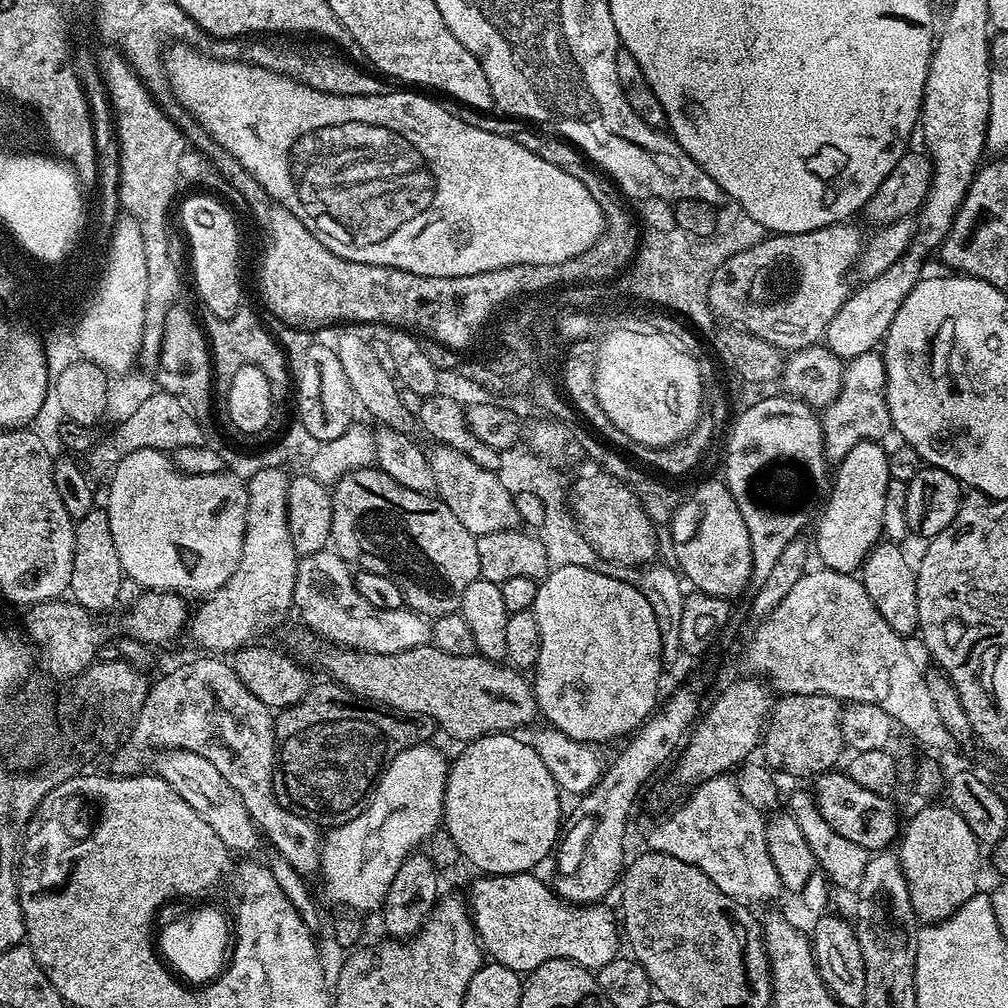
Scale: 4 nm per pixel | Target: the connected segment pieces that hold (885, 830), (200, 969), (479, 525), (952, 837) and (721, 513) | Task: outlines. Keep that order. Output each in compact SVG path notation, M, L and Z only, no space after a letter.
M840 770L820 773L813 779L812 784L812 794L819 813L829 823L830 828L841 834L842 838L857 843L872 854L885 851L893 845L900 832L900 821L898 822L896 808L889 797L863 789L846 772Z
M198 908L174 922L158 934L158 950L169 967L187 983L205 985L223 971L230 948L230 922L214 908Z
M436 444L427 449L430 462L430 474L434 474L435 493L443 500L446 506L477 537L490 534L498 530L517 527L516 502L513 493L502 486L499 475L491 468L478 466L466 454L454 450L445 444Z
M947 803L932 804L912 816L899 837L898 855L902 874L909 886L910 902L917 921L936 924L950 918L971 896L977 893L975 876L981 870L982 845L974 830L966 826L966 818Z
M723 479L708 480L692 497L685 499L675 511L670 521L672 528L672 552L684 571L683 579L692 583L691 587L698 592L711 596L733 598L740 591L747 589L751 582L750 534L746 534L746 522L738 514L738 506L730 494L728 485Z

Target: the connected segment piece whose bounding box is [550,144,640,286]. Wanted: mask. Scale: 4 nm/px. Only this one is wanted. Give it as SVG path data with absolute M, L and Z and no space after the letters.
M571 144L570 150L564 148L564 158L554 158L550 163L566 170L566 174L574 174L574 178L578 178L578 182L582 182L582 186L586 186L586 190L590 190L590 194L594 194L594 202L598 202L606 221L606 234L596 241L596 245L589 252L584 252L581 256L568 260L568 268L564 268L564 286L608 280L611 276L618 275L619 272L621 275L632 263L632 257L636 255L636 245L640 243L640 232L632 232L637 221L630 208L623 204L625 201L616 185L601 175L575 144Z

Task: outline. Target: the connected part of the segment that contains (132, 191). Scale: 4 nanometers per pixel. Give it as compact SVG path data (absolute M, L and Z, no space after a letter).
M104 46L98 52L101 78L111 101L112 114L115 117L116 136L120 144L120 208L127 215L135 216L140 222L142 242L146 246L146 270L148 271L148 297L144 311L144 333L140 343L139 363L155 365L160 359L160 350L164 347L164 326L168 323L168 313L180 297L180 268L172 257L172 244L168 241L168 207L176 196L176 183L181 183L179 160L186 151L184 136L180 128L156 105L154 97L148 93L145 81L136 73L131 59L115 46Z

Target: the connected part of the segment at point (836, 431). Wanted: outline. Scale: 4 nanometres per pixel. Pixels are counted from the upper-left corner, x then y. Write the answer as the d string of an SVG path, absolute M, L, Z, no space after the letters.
M879 351L867 352L847 361L844 366L844 381L840 393L823 409L824 454L829 461L838 462L858 442L863 440L883 441L887 432L893 431L890 410L886 402L886 370L884 357Z

